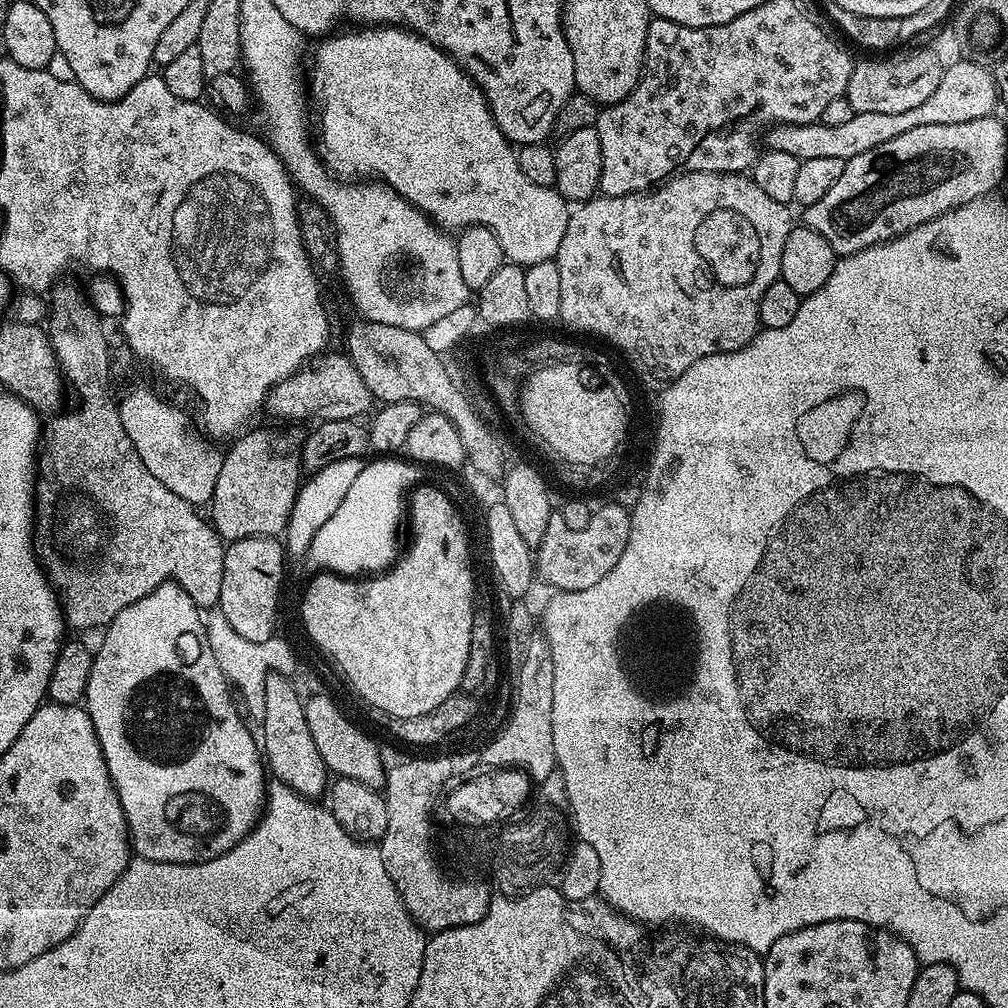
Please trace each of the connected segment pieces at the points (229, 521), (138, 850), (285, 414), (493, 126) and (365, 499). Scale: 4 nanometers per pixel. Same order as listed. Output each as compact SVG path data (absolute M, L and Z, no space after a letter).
M299 427L289 428L292 428L289 432L245 431L231 441L232 449L223 453L221 470L210 501L210 524L221 540L231 542L255 536L279 537L285 531L302 485L300 450L304 447L304 436L296 429Z
M169 582L146 594L146 598L138 598L138 602L126 606L126 610L118 613L107 628L103 629L102 636L104 641L101 642L100 649L95 649L92 657L90 682L86 682L82 704L90 722L94 722L94 730L100 739L108 773L122 802L124 820L128 824L130 843L135 855L163 864L199 864L201 860L226 854L226 850L230 850L243 836L247 836L260 820L266 803L266 764L262 759L262 748L257 737L255 740L251 730L244 725L245 717L241 709L232 705L234 692L228 679L222 674L214 654L210 654L201 609L197 608L190 594L182 590L182 586Z
M342 352L330 353L321 355L311 366L302 368L290 378L276 384L265 400L267 412L282 420L292 420L288 422L314 418L312 421L321 423L359 419L368 410L370 412L372 397L369 388L362 381L352 360Z
M360 26L355 29L357 32L340 32L337 31L335 34L328 34L319 41L320 44L316 48L316 53L312 56L312 96L316 99L316 104L320 107L320 148L318 144L318 155L321 160L324 161L324 167L332 173L333 176L345 181L345 182L356 182L361 178L372 177L377 181L383 182L390 185L395 192L402 194L402 198L406 198L410 203L418 209L418 211L424 213L433 224L439 226L444 230L463 230L472 227L473 224L481 224L486 226L494 233L498 238L498 242L502 242L502 250L504 251L505 257L511 263L519 264L521 266L527 266L534 262L546 262L547 260L553 259L558 250L558 246L562 246L562 234L566 234L566 226L568 225L568 218L570 215L570 204L569 201L565 200L559 192L556 191L555 187L540 186L535 182L530 182L529 178L519 168L519 158L517 156L517 149L514 147L511 140L508 140L503 134L502 130L498 126L498 122L494 122L494 114L490 110L490 106L486 102L486 98L482 94L482 90L476 85L474 80L471 80L467 74L458 66L458 62L452 56L448 56L438 46L434 46L426 38L422 38L417 32L410 32L403 26Z
M372 458L367 461L365 469L358 478L351 483L346 498L339 503L338 510L314 535L310 542L310 548L306 557L316 570L331 572L337 576L349 578L360 578L365 574L376 574L381 570L387 570L396 563L398 559L398 548L396 552L396 535L400 532L400 519L406 516L406 497L417 487L421 469L415 463L400 458Z

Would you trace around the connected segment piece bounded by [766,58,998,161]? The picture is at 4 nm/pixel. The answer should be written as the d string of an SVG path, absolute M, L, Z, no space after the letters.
M975 59L960 60L957 64L944 68L938 87L922 106L914 106L914 110L902 110L902 114L862 114L856 112L854 118L841 122L839 126L815 124L777 124L766 132L766 144L771 150L782 150L786 154L794 154L799 160L810 158L842 158L849 160L858 154L866 154L866 150L874 150L874 146L882 146L882 142L890 142L890 138L898 138L898 134L906 134L906 130L914 130L914 126L950 126L950 122L974 122L974 118L986 118L993 115L998 108L996 77L991 71L983 68L983 63Z

